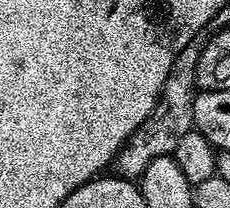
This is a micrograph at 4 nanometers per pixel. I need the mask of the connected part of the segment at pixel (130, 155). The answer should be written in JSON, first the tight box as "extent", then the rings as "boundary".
{"extent":[116,39,203,177],"boundary":[[[196,39],[177,55],[176,62],[173,63],[172,70],[169,71],[169,77],[166,79],[162,95],[159,97],[159,102],[153,113],[135,130],[133,135],[130,136],[129,142],[118,152],[116,168],[123,177],[141,177],[146,167],[152,163],[152,160],[173,155],[180,139],[184,138],[184,134],[193,129],[192,111],[198,93],[196,64],[202,53],[202,46],[203,41]]]}

